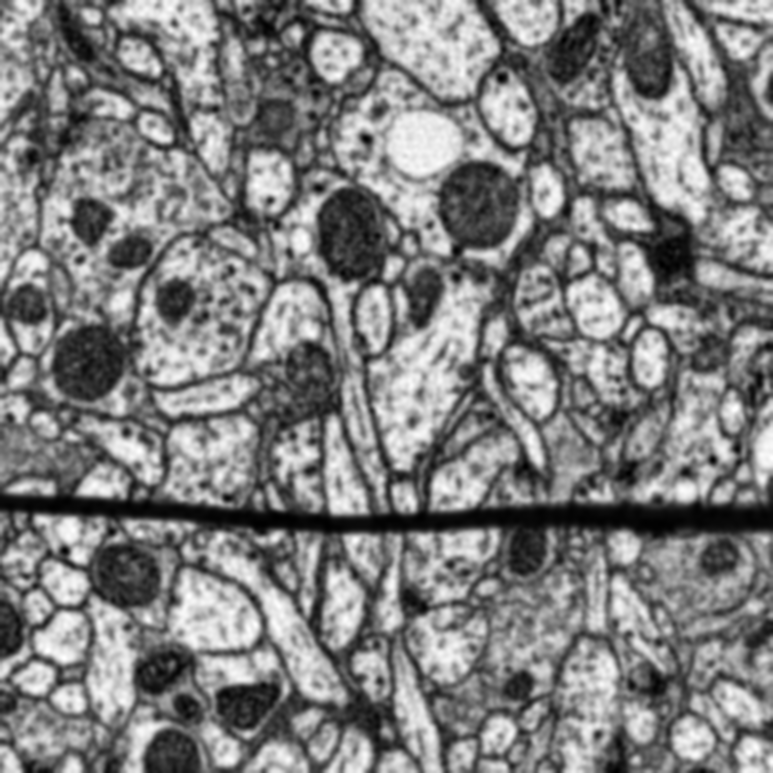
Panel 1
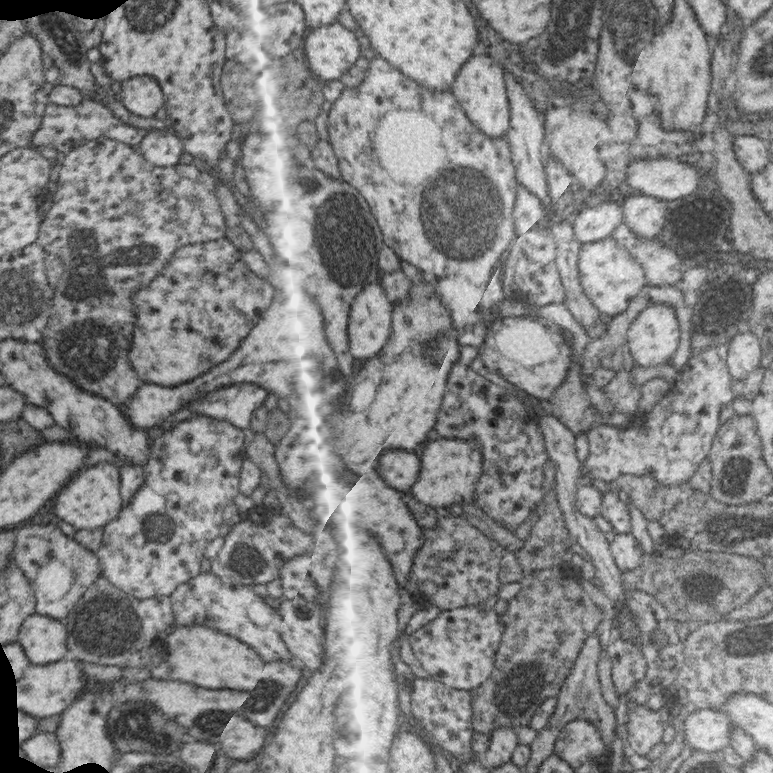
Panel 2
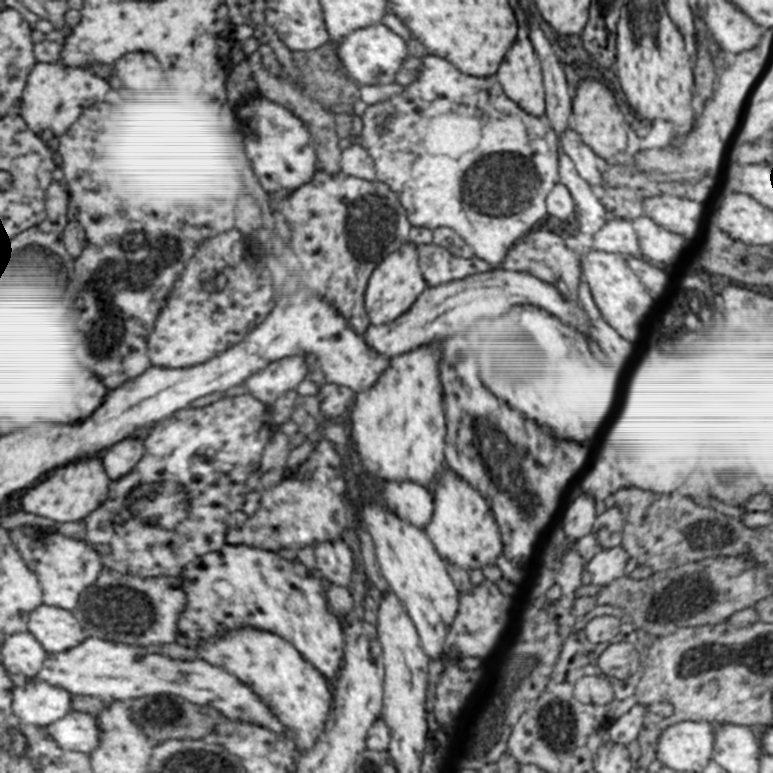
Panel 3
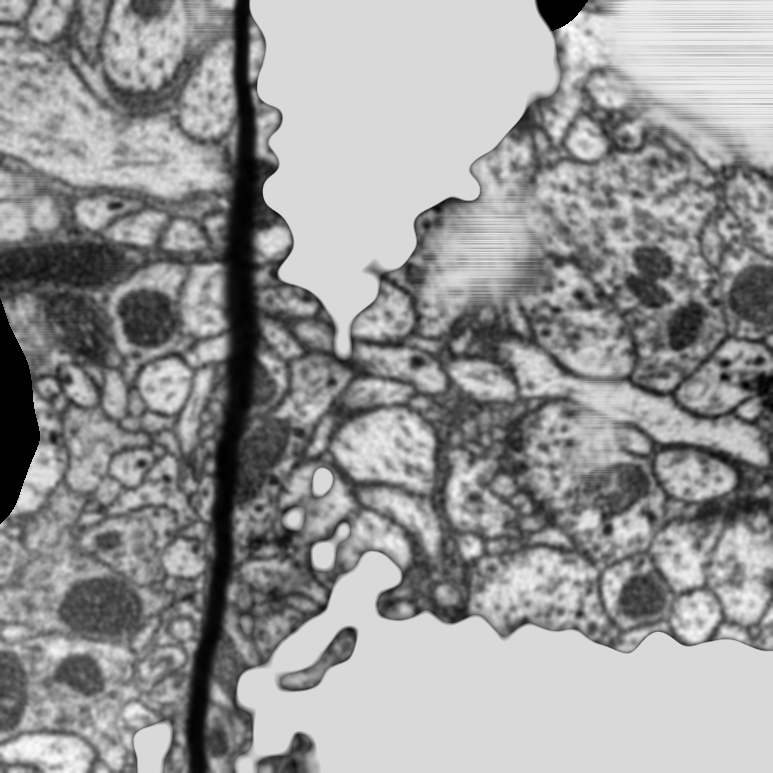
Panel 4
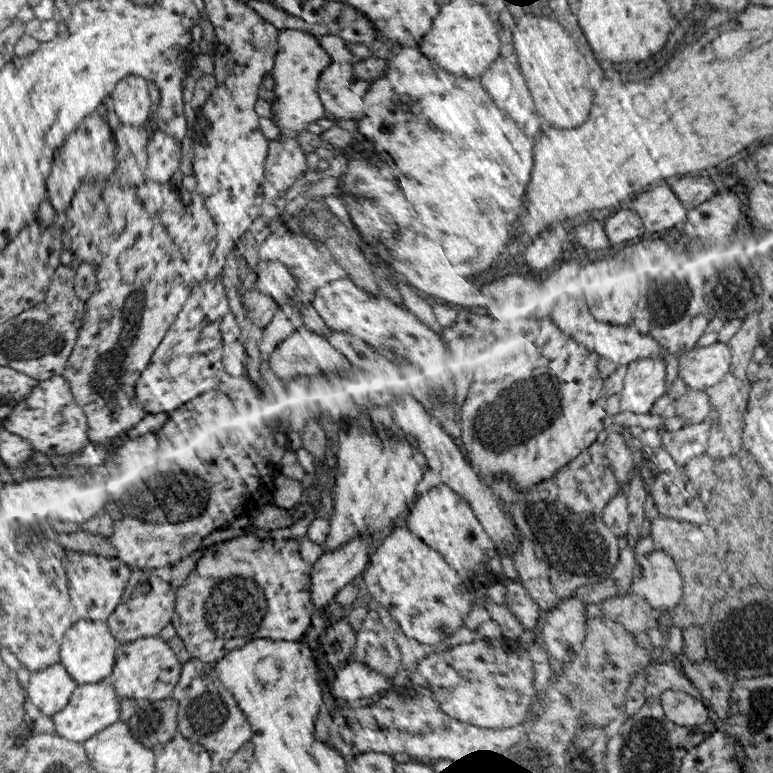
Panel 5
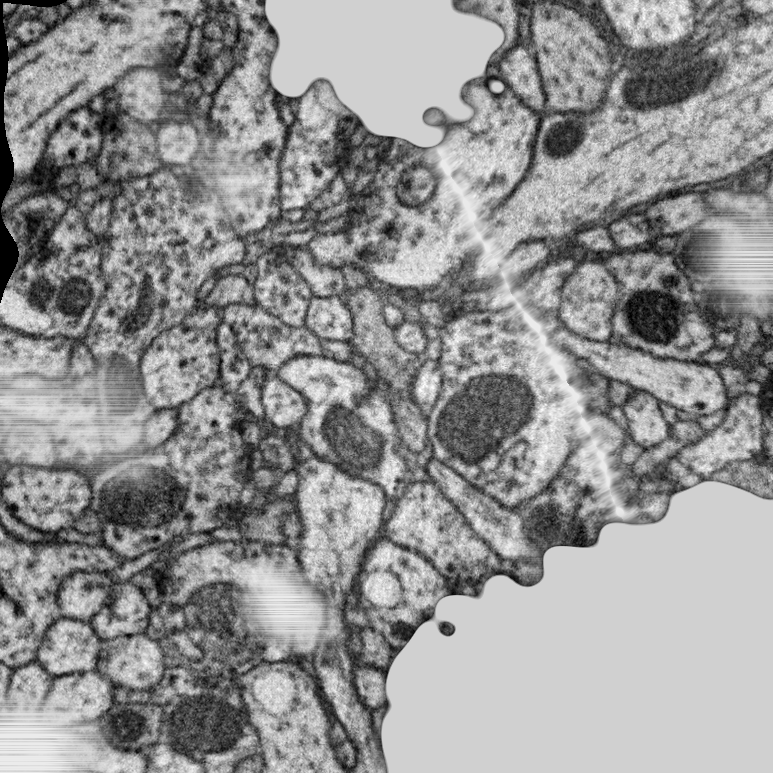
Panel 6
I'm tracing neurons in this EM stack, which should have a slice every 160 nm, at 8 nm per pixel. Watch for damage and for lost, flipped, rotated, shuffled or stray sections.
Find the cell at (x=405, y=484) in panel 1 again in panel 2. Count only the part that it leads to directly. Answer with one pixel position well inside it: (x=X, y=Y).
(x=399, y=469)

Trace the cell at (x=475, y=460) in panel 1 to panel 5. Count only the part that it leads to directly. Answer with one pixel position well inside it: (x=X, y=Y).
(x=443, y=519)

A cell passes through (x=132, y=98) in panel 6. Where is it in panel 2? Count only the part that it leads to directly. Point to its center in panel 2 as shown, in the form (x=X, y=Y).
(x=142, y=97)

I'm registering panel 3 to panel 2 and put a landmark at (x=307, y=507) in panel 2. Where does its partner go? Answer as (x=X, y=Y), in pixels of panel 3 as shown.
(x=344, y=474)

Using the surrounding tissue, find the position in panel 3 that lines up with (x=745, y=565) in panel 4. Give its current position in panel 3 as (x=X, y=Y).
(x=2, y=588)

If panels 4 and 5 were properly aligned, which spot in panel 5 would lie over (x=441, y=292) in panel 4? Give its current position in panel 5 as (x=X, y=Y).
(x=299, y=280)

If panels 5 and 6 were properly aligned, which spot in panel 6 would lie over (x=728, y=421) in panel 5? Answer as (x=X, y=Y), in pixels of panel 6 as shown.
(x=743, y=437)

